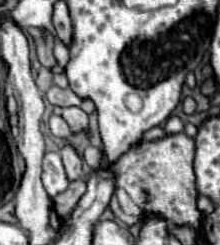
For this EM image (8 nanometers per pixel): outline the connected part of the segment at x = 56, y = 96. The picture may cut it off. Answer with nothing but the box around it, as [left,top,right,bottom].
[47,84,81,106]

